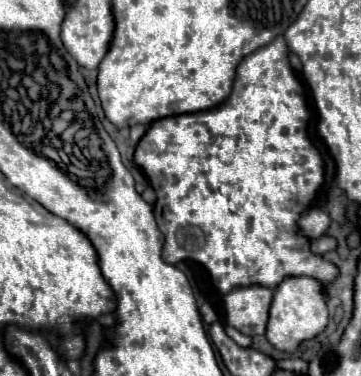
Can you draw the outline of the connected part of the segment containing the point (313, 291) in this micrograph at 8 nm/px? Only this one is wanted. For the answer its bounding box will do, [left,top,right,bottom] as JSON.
[267,275,329,351]

